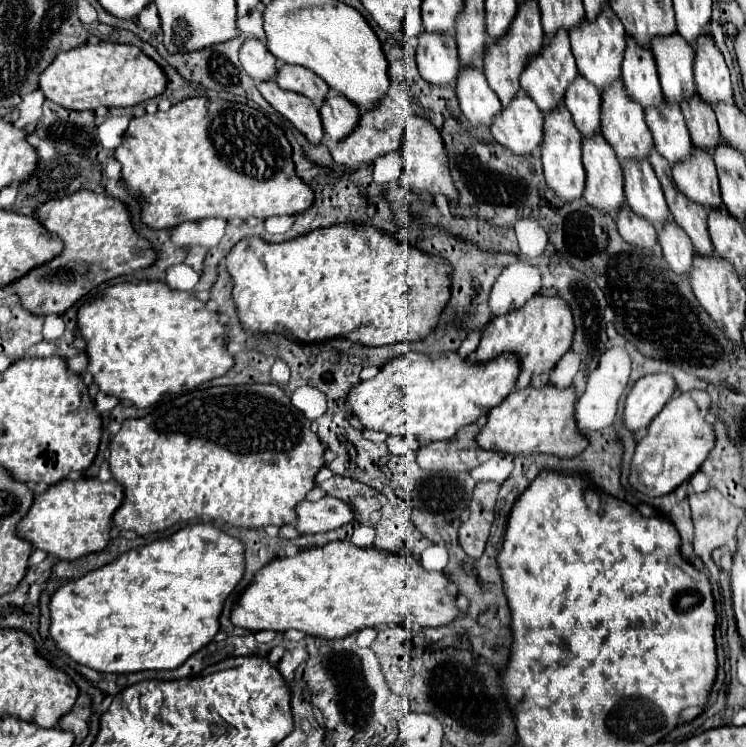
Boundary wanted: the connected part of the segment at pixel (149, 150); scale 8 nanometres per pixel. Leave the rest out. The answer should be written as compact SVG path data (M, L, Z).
M189 98L189 100L183 100L179 104L173 104L169 110L165 112L155 112L155 114L143 114L141 118L133 118L125 136L123 136L123 142L121 146L115 150L115 158L121 162L123 166L123 182L125 186L133 192L133 194L139 194L143 198L143 224L151 226L151 228L173 228L173 226L179 226L181 222L187 222L187 220L205 220L205 218L225 218L225 220L231 220L231 218L239 218L239 220L247 220L251 216L257 216L257 218L269 218L269 216L283 216L283 214L301 214L305 212L311 204L313 204L313 190L301 180L297 178L297 172L295 172L295 164L293 164L293 148L285 136L285 132L275 126L261 110L257 108L251 108L249 104L241 104L241 102L227 102L227 100L207 100L207 98Z

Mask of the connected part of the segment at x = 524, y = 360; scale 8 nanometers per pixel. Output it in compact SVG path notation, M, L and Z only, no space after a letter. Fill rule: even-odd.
M535 294L521 308L493 318L481 338L479 348L475 350L475 362L487 362L501 352L515 352L521 358L521 368L531 370L531 374L539 374L539 378L547 378L561 356L571 348L575 334L573 314L569 304L559 296L541 296Z

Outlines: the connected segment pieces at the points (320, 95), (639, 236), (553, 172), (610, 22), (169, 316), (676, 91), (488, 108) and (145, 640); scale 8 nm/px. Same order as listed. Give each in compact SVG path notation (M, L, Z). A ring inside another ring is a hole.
M283 64L279 68L275 80L281 88L295 90L295 92L301 92L303 96L311 98L317 108L321 106L321 102L325 100L325 96L329 92L327 82L323 82L315 72L307 70L305 66L297 66L297 64Z
M627 202L621 206L617 214L617 230L629 244L635 244L639 248L649 250L657 244L657 230L653 228L653 224L629 210Z
M561 104L547 114L543 114L543 140L541 140L541 158L543 158L543 170L545 180L549 188L553 188L563 200L575 200L581 198L585 188L585 170L581 162L581 134L573 122L573 116L567 112L567 108Z
M603 6L601 14L597 14L593 22L585 18L583 26L569 30L569 38L571 38L571 50L577 60L579 72L589 82L593 82L599 90L605 90L621 76L621 58L625 50L625 28L621 20L617 18L617 14L611 10L611 6Z
M147 280L109 286L105 298L81 306L77 326L87 342L87 372L99 390L137 408L149 408L165 394L191 390L219 378L235 362L227 354L225 326L219 322L219 314L211 312L193 292L171 290L165 282Z
M669 34L653 38L653 54L657 60L659 80L663 94L669 102L683 102L687 96L695 94L693 80L693 58L695 50L681 34Z
M461 66L455 90L461 110L471 124L491 124L493 116L501 110L501 102L489 88L481 68Z
M189 524L165 540L155 540L147 546L137 548L137 550L129 550L129 552L121 554L115 562L111 562L99 570L93 570L79 580L71 580L65 586L61 586L51 598L51 628L49 628L49 632L51 632L51 638L57 642L57 646L63 652L67 652L75 662L89 666L97 672L131 674L131 672L141 672L141 670L173 670L173 668L179 668L191 654L199 652L203 646L207 646L215 638L215 634L219 632L219 616L223 612L223 604L225 604L227 596L235 590L235 586L243 580L243 574L245 574L245 546L241 540L229 536L225 530L211 526L211 524Z

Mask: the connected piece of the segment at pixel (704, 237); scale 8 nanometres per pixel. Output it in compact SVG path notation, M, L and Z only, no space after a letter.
M655 146L649 154L649 162L651 162L661 186L663 186L665 200L667 200L667 206L671 210L673 220L689 234L689 238L691 238L691 242L699 254L711 256L713 244L711 244L709 232L707 232L707 210L705 210L705 206L689 200L685 194L681 194L681 190L677 190L677 184L671 178L671 164L655 150Z

